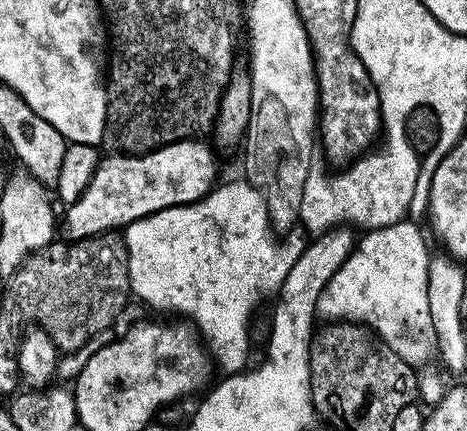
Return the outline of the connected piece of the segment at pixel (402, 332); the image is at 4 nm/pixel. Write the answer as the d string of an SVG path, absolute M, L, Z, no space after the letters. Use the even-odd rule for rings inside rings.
M403 221L367 230L363 234L366 236L357 240L342 268L320 293L317 310L317 314L321 318L323 315L326 321L353 321L373 329L400 358L410 363L416 362L419 356L428 358L430 351L432 355L432 344L435 342L428 299L428 271L432 251L426 248L426 239L418 226L417 222Z

